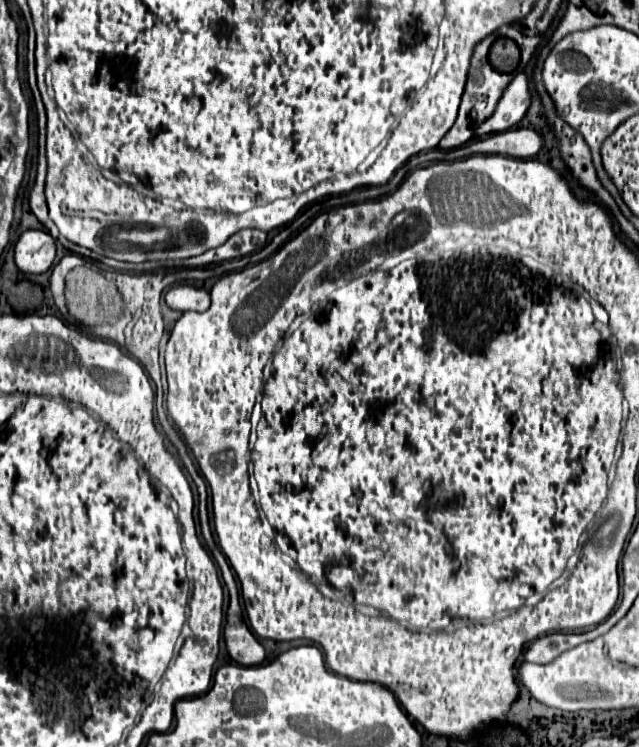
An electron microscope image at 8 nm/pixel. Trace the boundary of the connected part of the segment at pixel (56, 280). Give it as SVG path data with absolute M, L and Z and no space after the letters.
M66 255L64 259L60 259L60 263L57 263L52 268L49 284L49 290L54 299L54 303L56 303L57 308L60 309L63 319L70 324L73 324L75 320L69 314L65 303L65 279L66 275L68 275L76 265L84 265L84 259L78 257L78 255Z

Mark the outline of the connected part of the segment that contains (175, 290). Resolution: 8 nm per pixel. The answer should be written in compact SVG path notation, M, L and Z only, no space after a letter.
M174 285L164 299L176 311L206 311L210 307L208 291L192 285Z

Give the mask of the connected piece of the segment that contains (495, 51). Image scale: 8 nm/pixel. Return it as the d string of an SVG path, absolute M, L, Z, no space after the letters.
M498 39L490 49L490 65L500 73L512 73L520 63L520 49L510 39Z

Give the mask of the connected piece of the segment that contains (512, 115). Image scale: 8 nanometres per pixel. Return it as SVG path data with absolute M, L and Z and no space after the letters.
M518 73L516 79L506 87L494 115L474 129L476 137L508 131L510 127L514 127L524 119L524 115L530 109L530 103L532 103L532 95L528 87L528 77L524 73Z

